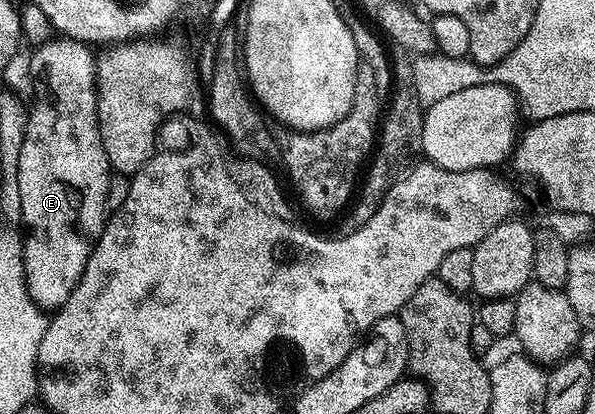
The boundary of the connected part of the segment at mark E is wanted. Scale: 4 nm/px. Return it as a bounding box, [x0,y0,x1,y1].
[17,38,112,310]

